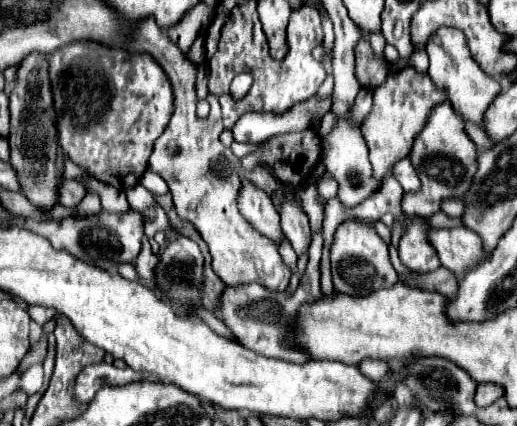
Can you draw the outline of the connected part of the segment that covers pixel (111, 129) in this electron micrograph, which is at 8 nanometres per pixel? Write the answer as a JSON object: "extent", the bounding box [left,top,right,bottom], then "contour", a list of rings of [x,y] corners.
{"extent":[50,42,174,190],"contour":[[[82,42],[84,48],[72,48],[72,44],[56,50],[50,60],[50,80],[54,92],[54,108],[58,112],[58,138],[66,156],[82,166],[92,178],[116,184],[126,190],[134,188],[144,170],[148,168],[148,158],[152,154],[154,140],[164,132],[172,112],[174,94],[166,72],[152,60],[152,56],[126,52],[124,48],[110,48],[100,42]]]}

